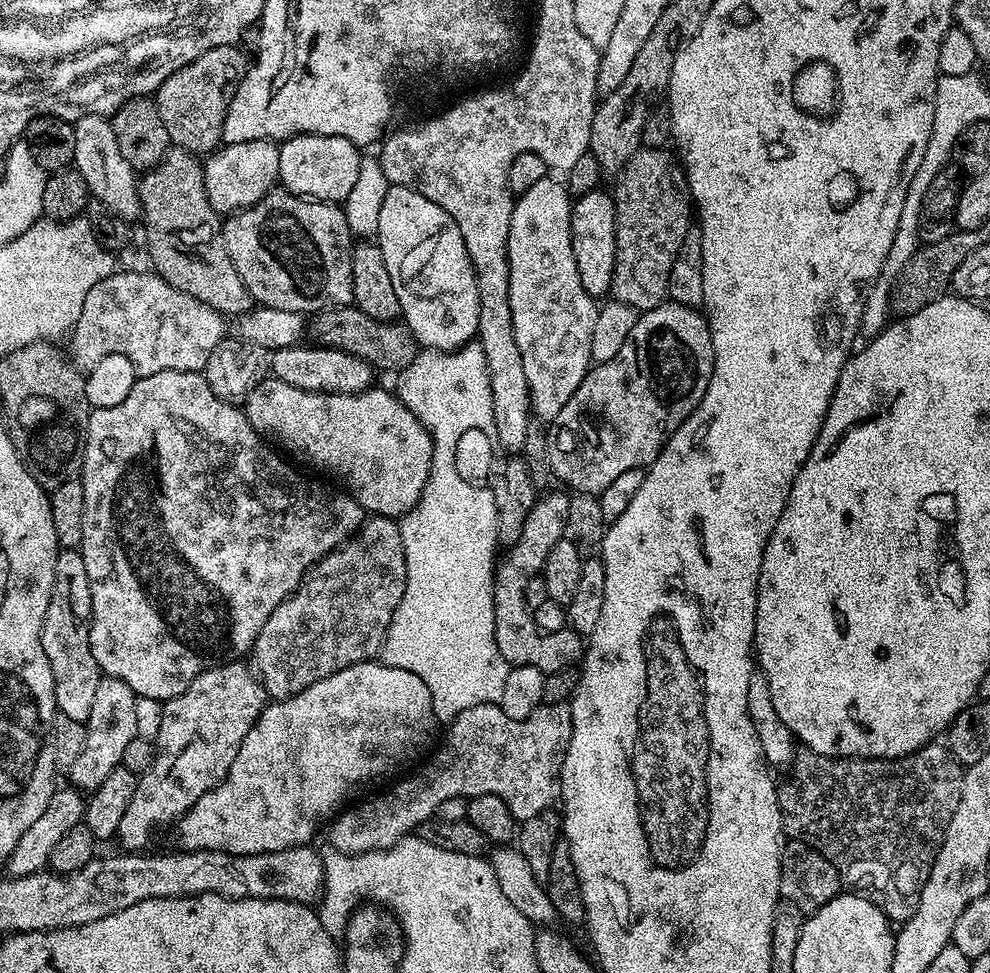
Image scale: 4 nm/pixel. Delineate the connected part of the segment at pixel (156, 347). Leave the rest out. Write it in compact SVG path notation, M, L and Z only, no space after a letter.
M115 270L91 287L90 294L86 295L86 302L83 303L81 317L70 332L70 359L77 368L87 370L98 366L98 362L102 362L106 354L122 354L130 358L140 376L158 374L162 370L203 373L206 358L210 358L210 350L214 350L214 346L218 346L218 342L225 339L225 317L210 306L198 302L198 298L182 294L177 288L167 284L162 276L157 276L155 271L147 271Z

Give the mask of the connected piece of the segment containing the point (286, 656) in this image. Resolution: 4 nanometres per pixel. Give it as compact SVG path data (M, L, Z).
M369 515L355 535L308 569L298 587L270 614L266 626L262 626L250 660L265 693L276 700L285 700L322 678L330 678L338 670L346 670L346 666L379 657L386 630L405 590L406 554L399 523L391 516Z

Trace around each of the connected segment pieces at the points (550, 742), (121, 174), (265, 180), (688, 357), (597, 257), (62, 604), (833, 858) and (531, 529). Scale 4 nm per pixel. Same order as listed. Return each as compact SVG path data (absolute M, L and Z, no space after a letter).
M499 703L479 704L470 706L470 710L462 710L462 714L455 716L447 728L444 745L440 749L439 747L435 749L436 757L425 768L418 769L413 776L405 775L403 777L405 780L401 784L394 785L389 792L384 792L373 800L361 799L345 807L331 821L331 847L335 851L362 854L394 846L398 841L405 839L417 825L433 819L436 815L436 807L446 802L446 798L497 795L509 808L509 814L516 822L523 822L534 818L534 814L547 812L555 805L552 803L557 803L560 794L560 771L572 733L571 703L543 703L534 710L534 714L521 720L511 720L502 716Z
M83 116L74 124L74 167L86 178L89 193L108 207L108 211L129 222L141 215L138 173L118 150L112 121L106 116Z
M274 140L234 142L216 148L203 161L206 198L212 209L218 214L235 214L254 206L264 195L273 191L280 179L279 153L277 141Z
M661 302L656 308L641 311L634 322L634 330L630 330L630 338L626 338L626 342L622 342L622 350L618 350L618 354L614 354L614 358L610 358L610 362L589 368L588 373L582 378L578 390L574 390L574 394L570 394L570 402L566 402L566 406L562 406L562 414L558 414L558 418L551 421L548 437L549 456L557 481L561 485L563 483L569 484L573 493L591 492L599 494L602 490L606 490L606 486L610 486L610 482L614 482L614 478L618 478L618 474L635 468L647 469L648 465L656 461L669 436L674 435L678 426L682 426L682 422L686 422L688 415L695 410L700 399L706 394L708 383L712 377L713 362L712 335L703 311L691 308L686 304L671 302Z
M601 190L585 192L575 197L572 205L572 245L574 246L574 262L578 262L578 278L582 278L582 290L593 298L604 298L612 291L614 278L614 262L616 261L616 201Z
M75 548L57 551L54 562L54 590L50 594L50 606L46 606L46 618L42 622L40 637L42 650L46 650L46 658L50 662L57 713L66 718L74 718L74 722L79 724L84 724L90 718L90 710L94 707L94 694L98 691L98 682L102 679L98 662L94 662L94 654L90 650L91 625L92 599L90 578L86 578L86 562L82 562L82 554Z
M933 742L908 756L899 756L893 760L857 760L855 758L837 758L835 756L823 756L814 750L804 748L797 751L787 769L788 781L779 785L781 805L790 804L791 808L785 807L784 830L793 841L809 844L814 850L822 853L826 859L838 870L841 881L849 889L863 894L876 901L876 904L887 914L889 921L903 922L908 920L914 910L918 910L918 896L930 870L934 866L934 858L938 854L940 844L944 840L944 831L958 806L958 798L962 794L962 782L964 781L965 769L951 756L943 743Z
M559 490L545 491L537 499L536 504L530 510L526 518L526 526L522 526L522 534L518 542L514 542L503 553L502 559L495 565L492 589L494 590L494 618L496 619L496 641L498 650L502 650L502 658L506 658L509 666L534 666L542 670L545 674L557 672L563 668L576 668L583 661L584 650L586 647L585 637L578 632L565 630L562 632L542 632L534 622L532 611L526 606L524 595L526 594L526 582L530 578L541 575L544 571L544 556L554 550L557 542L565 539L568 527L568 515L570 514L570 499L567 495L563 496Z

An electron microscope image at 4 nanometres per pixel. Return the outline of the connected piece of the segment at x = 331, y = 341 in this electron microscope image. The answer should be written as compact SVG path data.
M337 306L326 308L315 313L313 322L310 324L310 332L317 336L319 343L325 348L337 348L343 352L354 354L362 358L373 369L385 368L392 374L398 374L410 362L414 362L418 351L416 339L413 338L411 330L403 322L385 322L375 320L355 306Z

